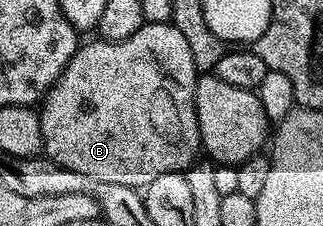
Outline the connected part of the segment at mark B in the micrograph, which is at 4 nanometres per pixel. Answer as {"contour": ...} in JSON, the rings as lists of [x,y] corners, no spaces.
{"contour":[[[169,20],[154,21],[142,25],[136,35],[128,35],[128,39],[119,41],[104,41],[93,39],[87,43],[79,44],[78,50],[72,55],[72,59],[64,67],[64,71],[56,79],[56,83],[46,92],[45,97],[40,102],[40,131],[42,132],[42,147],[45,156],[54,164],[67,169],[73,173],[78,173],[85,177],[87,182],[93,183],[120,183],[124,187],[132,187],[141,190],[152,179],[159,175],[168,175],[169,173],[185,173],[191,165],[195,164],[197,153],[202,149],[202,140],[200,139],[200,127],[198,126],[198,116],[194,106],[194,88],[200,76],[198,68],[194,65],[194,56],[192,47],[188,47],[188,39],[180,35],[180,31]]]}

